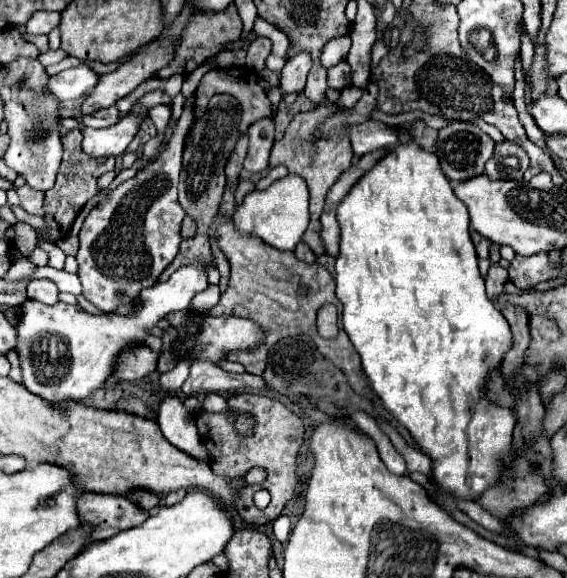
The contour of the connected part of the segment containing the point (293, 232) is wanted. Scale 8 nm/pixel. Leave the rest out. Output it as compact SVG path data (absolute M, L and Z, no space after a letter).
M286 175L274 181L264 191L250 191L244 201L236 207L234 225L244 233L252 233L260 237L264 243L276 249L294 249L296 243L302 239L308 227L308 187L300 175Z

